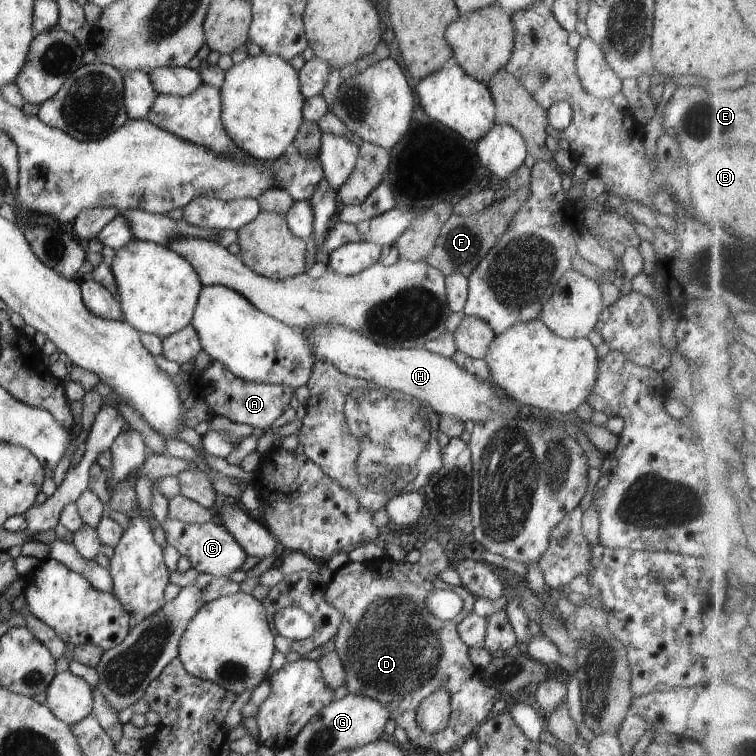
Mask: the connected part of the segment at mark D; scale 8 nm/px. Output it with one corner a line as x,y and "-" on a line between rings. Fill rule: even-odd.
435,531
420,549
421,557
415,563
408,561
394,561
388,556
376,558
362,563
346,563
333,573
332,580
327,584
324,592
324,600
332,608
340,610
344,614
344,622
338,630
335,638
335,651
346,670
346,682
348,695
355,694
372,698
380,704
384,704
390,710
390,718
406,732
407,738
416,746
418,752
425,754
428,750
430,754
450,755
456,748
460,748
472,730
477,728
486,720
490,714
494,703
501,698
500,693
494,688
485,685
479,678
479,670
472,664
468,656
468,648
457,628
461,620
464,620
472,611
477,596
474,596
465,587
457,588
450,586
445,581
440,580
440,572
450,567
446,558
446,548
435,538
-
432,590
445,590
454,592
462,598
462,610
458,612
456,618
444,621
432,616
430,610
426,608
426,598
-
446,688
450,692
450,706
452,714
448,720
448,726
438,733
425,733
416,722
416,710
422,700
436,690

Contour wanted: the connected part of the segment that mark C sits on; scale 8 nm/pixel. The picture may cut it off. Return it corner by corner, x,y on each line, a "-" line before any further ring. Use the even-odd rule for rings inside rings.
166,516
162,523
162,530
164,530
164,538
166,538
167,544
174,546
180,552
180,556
187,558
191,567
196,568
200,573
210,573
215,577
227,578
237,569
242,568
242,564
246,562
248,554
240,548
234,537
220,522
188,524

